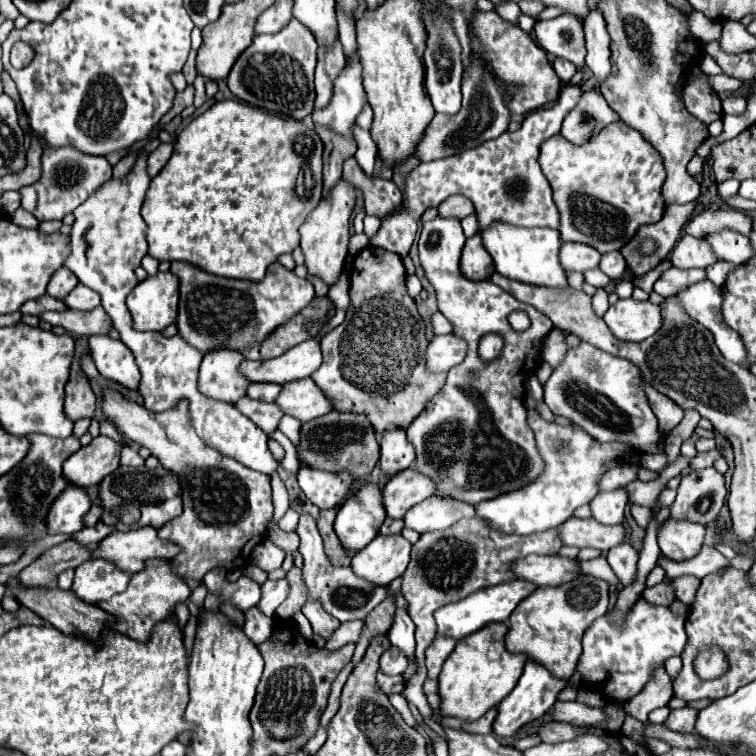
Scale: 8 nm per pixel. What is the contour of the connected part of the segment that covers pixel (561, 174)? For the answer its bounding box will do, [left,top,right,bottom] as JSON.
[538,121,666,253]

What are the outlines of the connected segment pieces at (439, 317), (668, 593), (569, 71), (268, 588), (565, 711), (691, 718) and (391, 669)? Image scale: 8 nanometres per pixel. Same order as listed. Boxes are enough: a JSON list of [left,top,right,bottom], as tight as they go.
[[432,313,452,335],[642,581,676,607],[552,59,576,83],[258,579,288,617],[552,701,608,727],[666,707,696,733],[380,647,408,675]]

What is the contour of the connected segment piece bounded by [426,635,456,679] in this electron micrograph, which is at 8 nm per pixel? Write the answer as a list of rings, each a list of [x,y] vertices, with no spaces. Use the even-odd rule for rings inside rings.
[[[436,635],[436,639],[432,641],[432,645],[426,649],[426,667],[428,667],[428,677],[430,679],[438,679],[440,669],[442,669],[446,657],[452,653],[454,645],[456,645],[454,639]]]

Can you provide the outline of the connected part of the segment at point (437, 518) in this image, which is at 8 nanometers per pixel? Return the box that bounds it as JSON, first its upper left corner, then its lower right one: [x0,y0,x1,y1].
[404,497,476,533]

